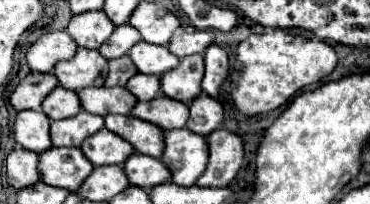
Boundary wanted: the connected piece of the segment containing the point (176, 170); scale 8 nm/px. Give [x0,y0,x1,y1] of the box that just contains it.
[161,127,207,187]

